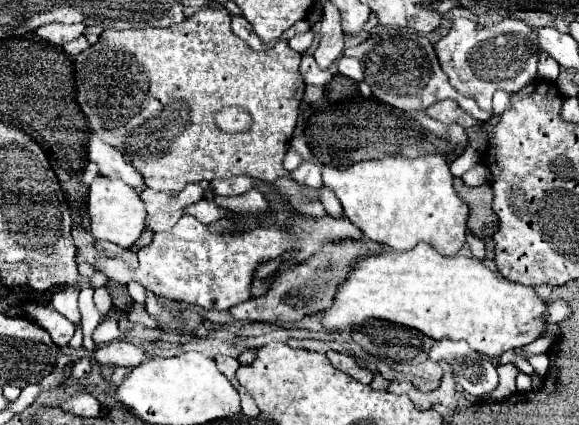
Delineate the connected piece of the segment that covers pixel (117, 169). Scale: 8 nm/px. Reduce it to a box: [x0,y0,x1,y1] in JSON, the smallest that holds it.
[88,134,146,192]

